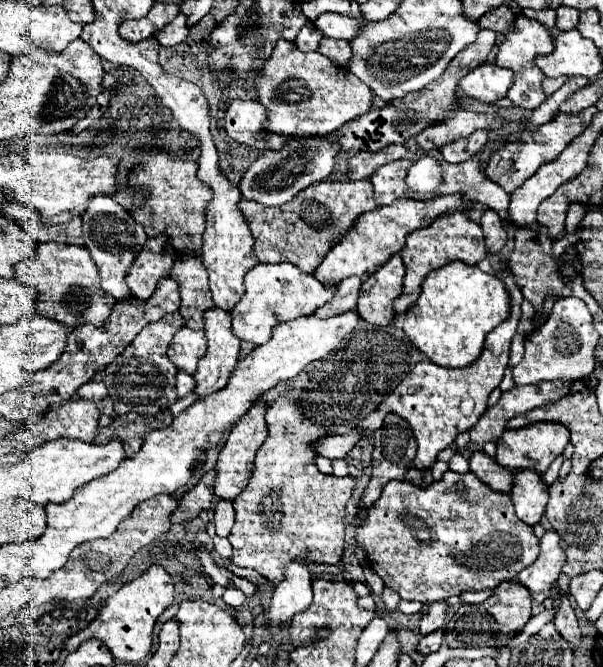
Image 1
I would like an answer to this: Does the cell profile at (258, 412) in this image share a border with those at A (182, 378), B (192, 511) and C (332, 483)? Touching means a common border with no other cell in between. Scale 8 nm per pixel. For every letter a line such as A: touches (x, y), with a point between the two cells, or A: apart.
A: apart
B: touches (213, 485)
C: touches (256, 453)

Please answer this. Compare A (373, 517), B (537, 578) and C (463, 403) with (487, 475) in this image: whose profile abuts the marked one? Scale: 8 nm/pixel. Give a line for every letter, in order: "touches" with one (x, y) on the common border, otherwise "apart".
A: touches (486, 484)
B: apart
C: apart

